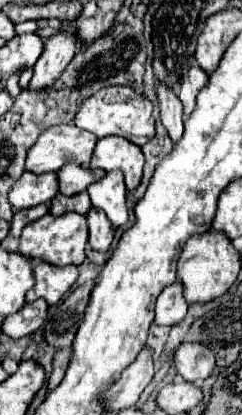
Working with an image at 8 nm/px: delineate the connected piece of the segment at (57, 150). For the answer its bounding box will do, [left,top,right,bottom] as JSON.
[25,123,97,175]

